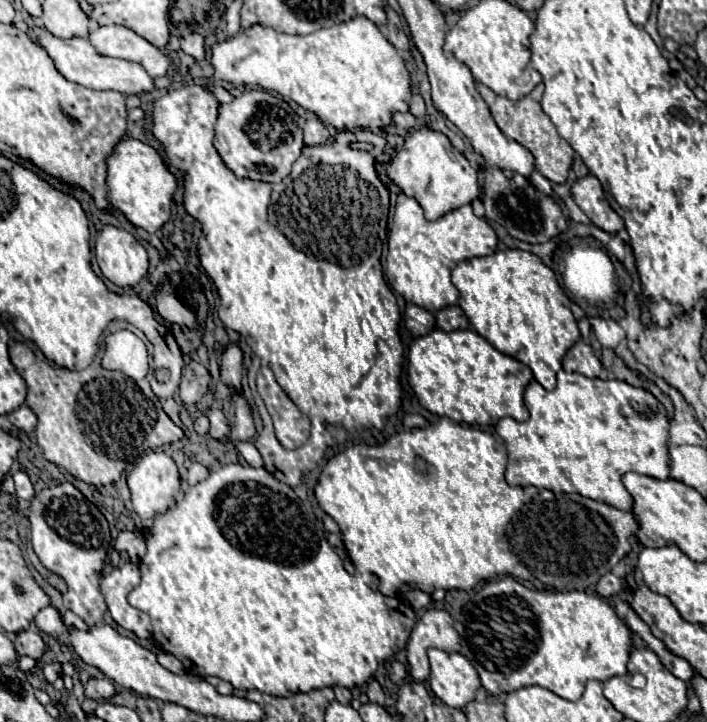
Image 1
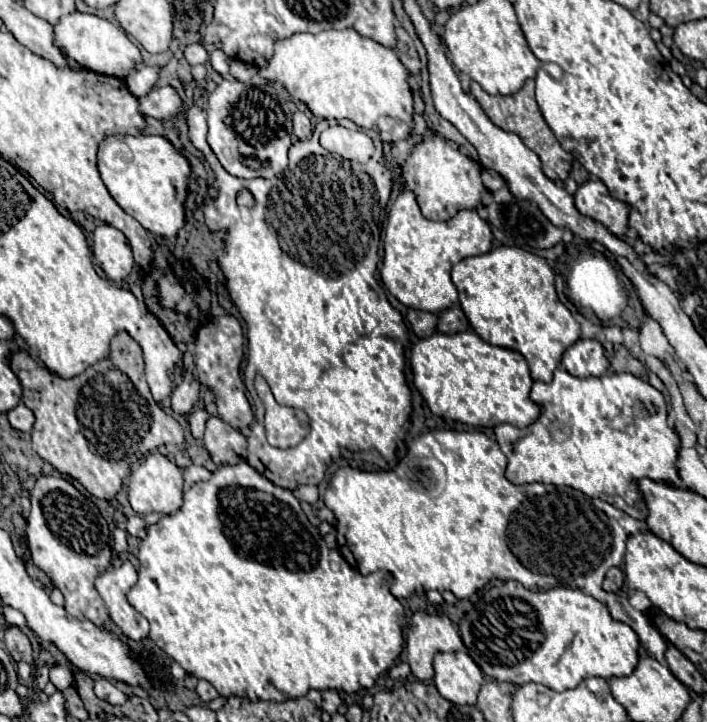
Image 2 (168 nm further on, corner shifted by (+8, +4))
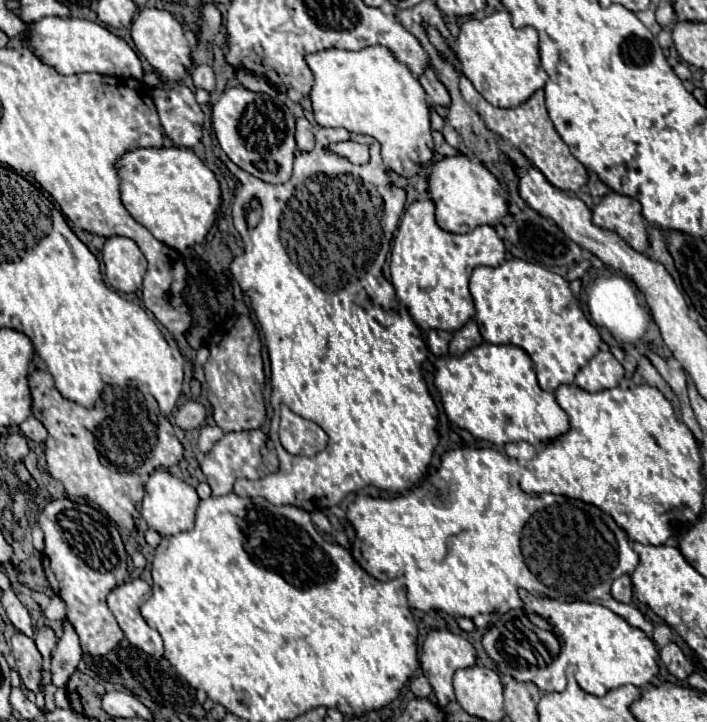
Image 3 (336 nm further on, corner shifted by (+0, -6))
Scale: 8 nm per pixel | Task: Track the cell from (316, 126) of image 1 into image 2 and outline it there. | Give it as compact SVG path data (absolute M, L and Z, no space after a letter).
M295 112L293 114L293 134L299 138L299 140L305 140L311 136L311 122L309 118L303 114L303 112Z

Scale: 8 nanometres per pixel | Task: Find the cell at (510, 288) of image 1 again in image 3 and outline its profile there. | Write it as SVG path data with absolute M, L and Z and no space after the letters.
M511 258L503 262L501 266L477 266L471 274L469 280L469 290L475 302L475 322L481 330L481 336L489 344L513 344L523 348L531 360L535 362L535 372L537 372L537 382L545 392L553 392L559 384L571 384L577 370L593 358L593 354L599 352L601 336L593 324L583 316L581 308L577 306L569 282L561 278L555 272L545 270L539 264L525 262L519 258Z

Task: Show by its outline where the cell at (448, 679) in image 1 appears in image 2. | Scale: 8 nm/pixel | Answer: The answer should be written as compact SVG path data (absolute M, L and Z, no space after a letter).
M439 652L435 656L435 678L439 694L453 704L475 704L485 676L467 652Z

